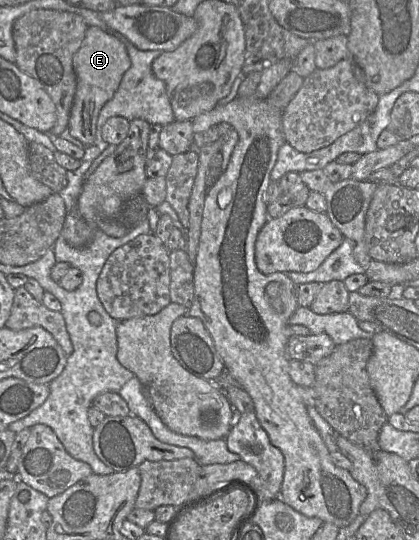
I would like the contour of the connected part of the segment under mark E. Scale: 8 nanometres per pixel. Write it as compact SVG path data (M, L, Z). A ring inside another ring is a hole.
M97 26L87 28L79 50L73 56L77 77L74 101L67 131L85 145L92 145L97 133L97 120L102 107L113 97L131 61L123 42Z

